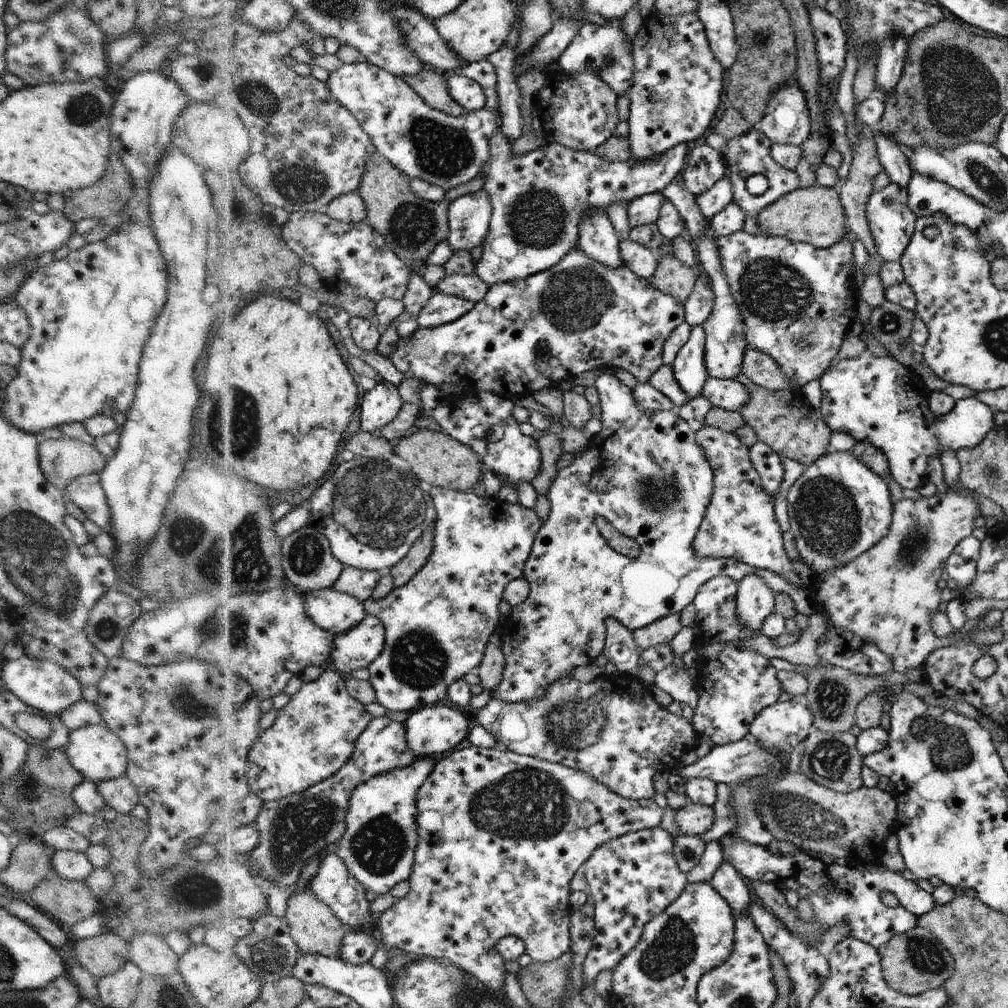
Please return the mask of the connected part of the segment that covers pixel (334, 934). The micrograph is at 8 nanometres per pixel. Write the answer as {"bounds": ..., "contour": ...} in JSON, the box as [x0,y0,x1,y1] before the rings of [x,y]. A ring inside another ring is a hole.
{"bounds":[287,890,351,959],"contour":[[[306,890],[301,894],[292,894],[287,920],[290,922],[294,940],[304,953],[319,953],[334,959],[342,956],[343,945],[351,928],[342,922],[334,910],[313,891]]]}

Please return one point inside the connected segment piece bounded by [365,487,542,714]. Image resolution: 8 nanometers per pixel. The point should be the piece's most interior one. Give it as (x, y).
(438, 626)

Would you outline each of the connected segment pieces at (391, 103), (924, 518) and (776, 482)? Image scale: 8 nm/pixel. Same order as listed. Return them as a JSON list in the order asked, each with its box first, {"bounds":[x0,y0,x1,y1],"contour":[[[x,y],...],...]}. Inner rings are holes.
[{"bounds":[328,60,501,190],"contour":[[[363,60],[358,63],[346,63],[344,68],[340,68],[340,70],[331,74],[328,84],[333,94],[340,100],[341,104],[344,104],[345,108],[348,108],[358,118],[358,120],[361,121],[361,124],[364,126],[366,132],[373,137],[374,145],[378,148],[378,151],[387,160],[390,160],[392,165],[396,165],[402,173],[406,174],[408,177],[414,178],[414,180],[423,179],[433,183],[434,185],[440,186],[441,188],[450,190],[451,188],[456,188],[456,186],[460,186],[460,184],[468,184],[468,182],[482,172],[482,168],[484,168],[485,164],[488,163],[490,156],[490,138],[496,135],[494,132],[498,132],[498,128],[500,128],[501,113],[499,112],[499,108],[494,111],[493,109],[486,109],[483,107],[481,110],[470,111],[460,117],[441,112],[440,110],[429,106],[426,103],[426,100],[418,94],[417,90],[409,84],[405,77],[394,75],[392,72],[385,70],[384,68],[379,68],[378,66],[372,65],[371,63]]]},{"bounds":[806,449,1004,673],"contour":[[[942,449],[941,455],[939,456],[940,462],[942,463],[942,468],[944,469],[944,482],[948,485],[948,489],[944,494],[934,494],[930,498],[920,498],[919,500],[907,500],[903,499],[899,502],[896,502],[893,507],[893,518],[892,524],[890,526],[890,532],[888,535],[880,540],[877,544],[874,544],[866,553],[858,556],[856,559],[853,559],[850,563],[843,565],[842,567],[834,568],[833,571],[822,571],[821,573],[814,573],[814,582],[813,584],[806,588],[809,593],[810,604],[812,604],[812,609],[823,616],[828,618],[829,626],[835,627],[838,631],[845,631],[859,637],[861,640],[864,640],[864,643],[872,644],[877,650],[880,650],[886,657],[889,657],[889,660],[893,663],[893,670],[895,672],[906,673],[908,670],[914,668],[922,668],[925,665],[925,661],[930,655],[933,655],[935,651],[938,651],[940,648],[952,645],[954,640],[962,641],[967,637],[973,637],[974,641],[977,641],[978,645],[981,645],[982,649],[988,649],[992,647],[995,643],[1000,643],[1004,636],[999,627],[986,627],[985,629],[974,629],[970,631],[970,628],[966,628],[961,632],[949,636],[949,638],[944,638],[940,640],[934,632],[932,632],[932,626],[930,626],[930,618],[932,614],[936,612],[938,606],[940,606],[940,596],[941,590],[938,589],[938,580],[942,576],[942,572],[945,570],[946,560],[949,559],[953,552],[957,549],[957,545],[961,543],[963,539],[966,539],[968,536],[973,535],[973,521],[980,517],[979,505],[977,500],[971,496],[971,494],[966,493],[965,491],[958,492],[957,487],[959,486],[959,473],[961,472],[960,462],[957,460],[957,452],[949,449]]]},{"bounds":[749,442,784,500],"contour":[[[757,442],[749,449],[752,467],[758,474],[762,491],[772,500],[778,496],[780,486],[784,480],[783,460],[770,446]]]}]

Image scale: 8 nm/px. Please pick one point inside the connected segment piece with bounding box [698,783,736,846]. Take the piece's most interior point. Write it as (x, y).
(724, 822)

